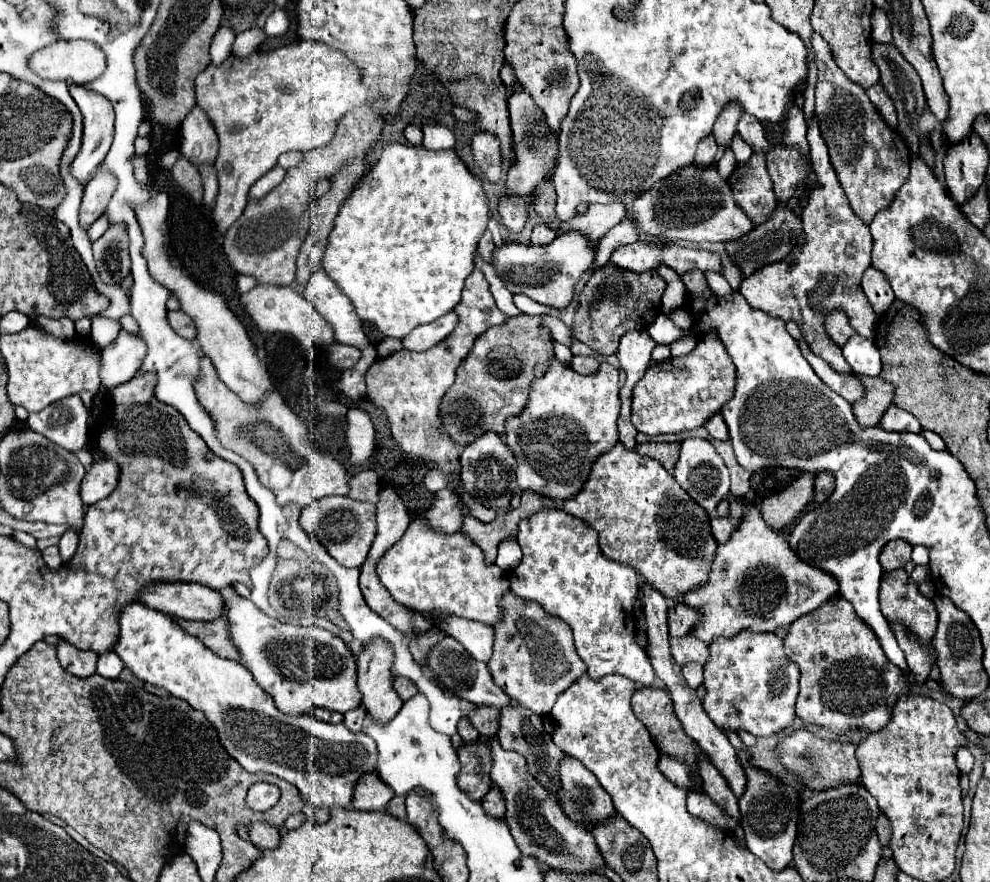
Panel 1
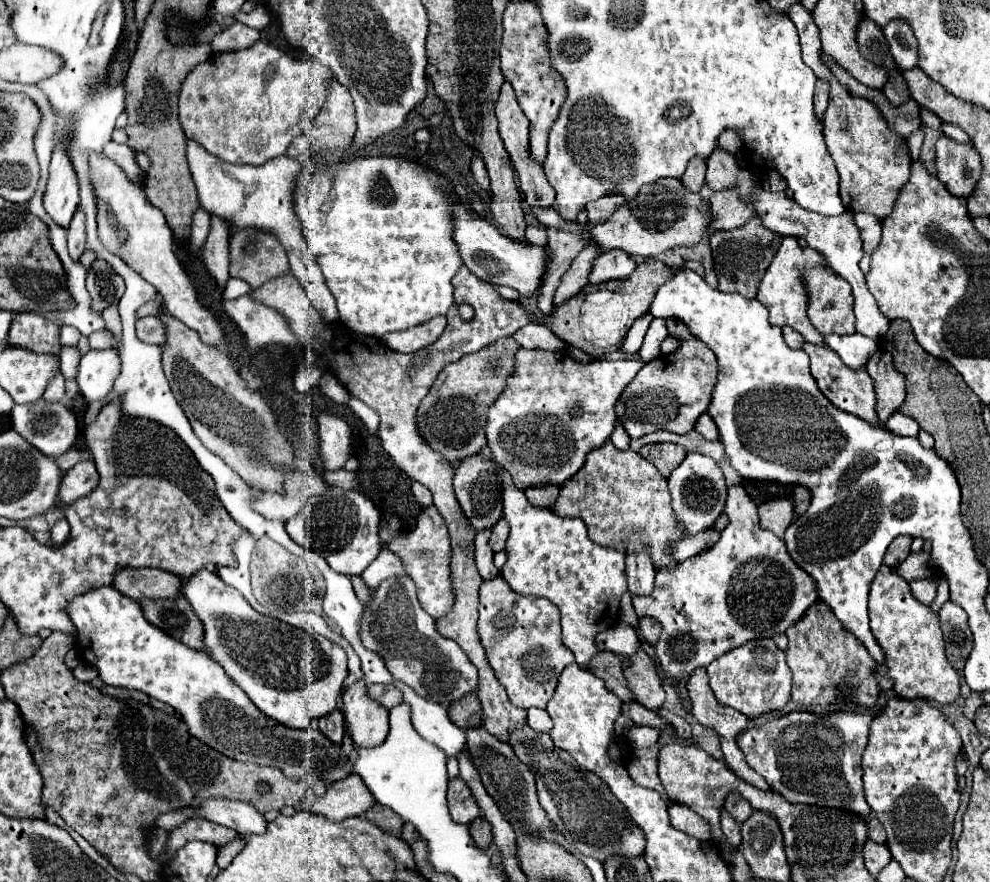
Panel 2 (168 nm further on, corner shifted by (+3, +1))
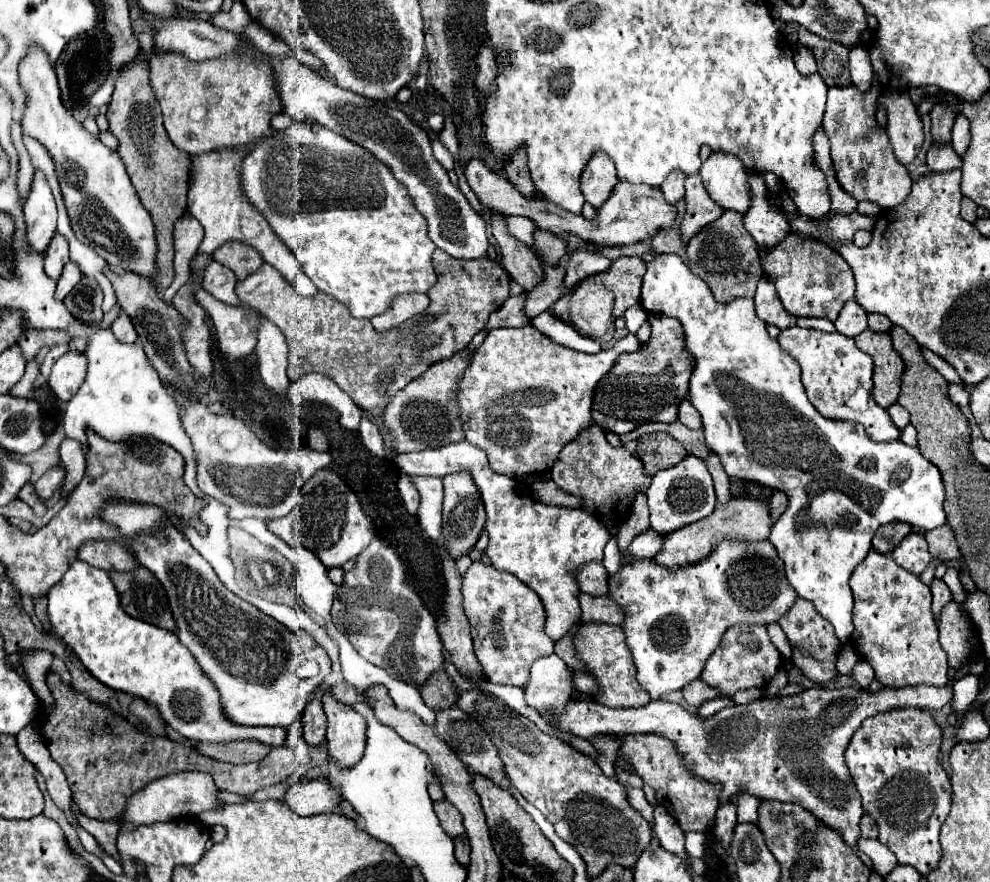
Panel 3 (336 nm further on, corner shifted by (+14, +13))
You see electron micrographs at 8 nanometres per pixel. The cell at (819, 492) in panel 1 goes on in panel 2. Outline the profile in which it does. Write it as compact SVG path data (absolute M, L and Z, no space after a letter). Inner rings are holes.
M797 486L793 492L793 502L795 502L795 512L803 514L811 504L811 492L805 486Z

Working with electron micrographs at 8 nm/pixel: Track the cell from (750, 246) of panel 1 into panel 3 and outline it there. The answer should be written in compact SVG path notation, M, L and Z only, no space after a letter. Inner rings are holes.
M724 210L718 220L704 226L704 230L688 244L688 260L690 270L708 284L718 302L728 304L736 298L754 298L756 284L762 278L762 266L756 242L744 230L740 214Z

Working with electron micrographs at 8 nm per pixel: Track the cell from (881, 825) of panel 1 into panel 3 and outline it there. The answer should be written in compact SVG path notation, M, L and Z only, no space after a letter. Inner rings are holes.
M870 814L862 816L860 828L862 828L862 838L878 838L878 826Z

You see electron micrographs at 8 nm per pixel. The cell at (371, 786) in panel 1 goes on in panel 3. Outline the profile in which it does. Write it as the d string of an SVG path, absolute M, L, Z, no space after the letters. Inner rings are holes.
M316 778L290 786L282 802L286 802L290 810L300 816L314 816L334 812L340 804L340 796L336 796L336 790L324 778Z

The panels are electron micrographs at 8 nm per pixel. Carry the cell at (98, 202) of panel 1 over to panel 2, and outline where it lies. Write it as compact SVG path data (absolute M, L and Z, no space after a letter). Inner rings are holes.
M75 210L73 220L69 224L67 230L67 242L69 242L69 254L71 258L81 258L83 250L85 250L85 214L83 210Z

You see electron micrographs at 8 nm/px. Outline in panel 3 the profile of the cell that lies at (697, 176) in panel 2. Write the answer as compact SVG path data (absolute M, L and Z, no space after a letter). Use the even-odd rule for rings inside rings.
M670 174L666 182L660 186L664 198L668 204L676 204L684 196L684 176L682 174Z

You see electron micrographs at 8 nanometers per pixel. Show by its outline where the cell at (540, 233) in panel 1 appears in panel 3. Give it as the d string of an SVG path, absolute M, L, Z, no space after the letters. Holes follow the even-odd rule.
M506 216L508 234L526 246L532 246L532 220L524 216Z

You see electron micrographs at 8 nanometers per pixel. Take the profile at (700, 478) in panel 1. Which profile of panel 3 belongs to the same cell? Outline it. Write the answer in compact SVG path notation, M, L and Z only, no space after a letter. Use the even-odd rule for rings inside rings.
M696 456L684 458L684 462L672 466L670 470L660 470L652 476L652 484L648 488L648 506L650 506L650 528L658 534L668 534L672 530L680 530L688 524L694 524L708 514L712 514L716 506L714 484L704 460Z

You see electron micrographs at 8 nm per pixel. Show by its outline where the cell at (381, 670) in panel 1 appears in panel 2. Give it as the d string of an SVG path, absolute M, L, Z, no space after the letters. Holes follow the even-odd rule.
M357 680L343 694L345 726L355 746L377 746L389 730L389 710L371 700L365 680Z

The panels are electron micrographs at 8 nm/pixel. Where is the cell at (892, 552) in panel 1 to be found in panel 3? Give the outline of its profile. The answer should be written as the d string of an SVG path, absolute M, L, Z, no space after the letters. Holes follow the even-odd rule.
M890 522L886 526L880 526L880 530L876 532L876 536L872 540L872 546L874 546L874 550L878 550L882 554L890 554L910 532L912 532L910 524Z

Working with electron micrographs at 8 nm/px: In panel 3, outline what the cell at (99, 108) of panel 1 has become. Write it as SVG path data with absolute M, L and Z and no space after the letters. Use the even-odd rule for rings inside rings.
M36 172L32 196L24 204L26 242L30 252L46 252L56 230L56 204L42 172Z

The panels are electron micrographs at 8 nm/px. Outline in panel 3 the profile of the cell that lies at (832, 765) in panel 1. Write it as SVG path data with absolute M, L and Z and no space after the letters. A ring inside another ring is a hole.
M918 684L918 686L908 686L908 688L882 688L882 690L878 690L878 692L858 690L858 688L840 688L840 690L830 690L830 688L810 688L810 690L804 690L802 694L796 694L796 696L764 698L764 700L756 700L756 702L750 702L750 704L744 704L744 706L730 706L730 708L724 708L724 710L712 714L710 718L700 718L698 714L688 712L688 710L682 708L680 704L672 704L672 702L664 702L664 700L660 700L660 702L650 702L650 704L646 704L646 706L642 706L642 708L608 708L608 706L598 704L598 702L572 700L572 702L568 702L568 704L564 706L564 712L562 712L562 714L556 714L556 712L552 714L552 710L548 710L548 714L556 720L556 728L560 728L562 732L572 732L572 734L576 734L576 736L580 736L580 738L590 738L590 736L594 736L594 734L618 734L618 736L620 736L620 734L622 734L622 736L626 736L626 734L660 734L660 736L668 738L668 740L674 744L674 748L676 748L676 752L682 756L682 762L684 762L684 766L686 766L688 772L692 772L694 776L698 776L698 778L702 778L702 780L716 782L716 784L722 786L722 792L720 792L720 798L718 798L720 804L736 802L736 796L738 796L740 792L748 792L748 794L752 794L752 796L758 798L758 800L778 800L778 802L798 804L798 806L802 806L804 810L808 810L810 814L814 814L824 826L836 830L836 832L842 836L842 840L844 840L844 842L858 854L858 858L862 858L864 854L858 850L858 840L860 840L860 826L858 826L858 824L860 824L860 818L862 818L864 810L862 810L860 794L858 794L858 790L856 790L856 786L854 786L854 780L852 780L852 776L850 776L850 772L848 772L848 768L846 768L846 762L844 762L844 750L848 748L850 736L860 728L860 724L864 722L864 718L868 718L868 716L872 716L872 714L886 712L886 710L894 710L894 708L940 710L940 708L944 708L944 706L952 700L952 696L954 696L954 692L952 692L950 686L936 688L936 686L928 686L928 684Z

